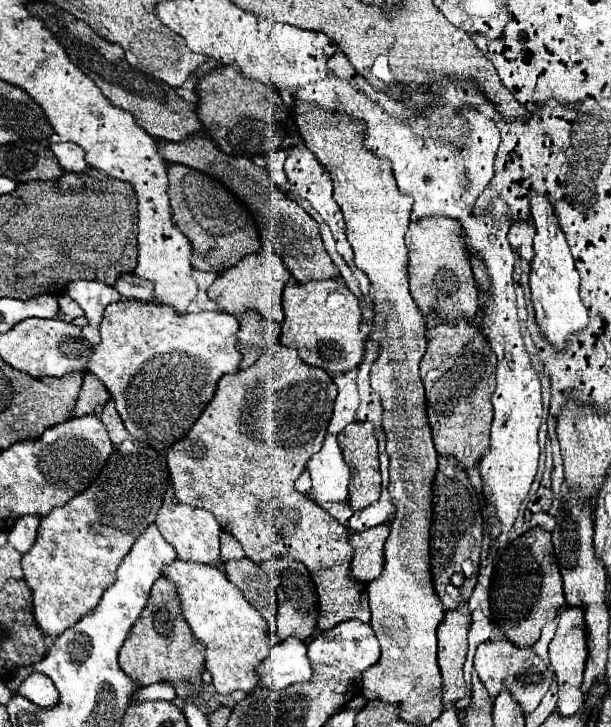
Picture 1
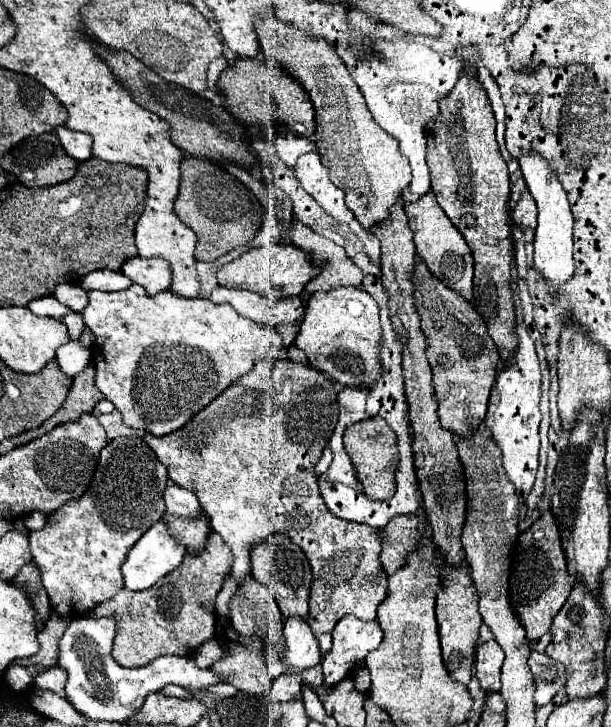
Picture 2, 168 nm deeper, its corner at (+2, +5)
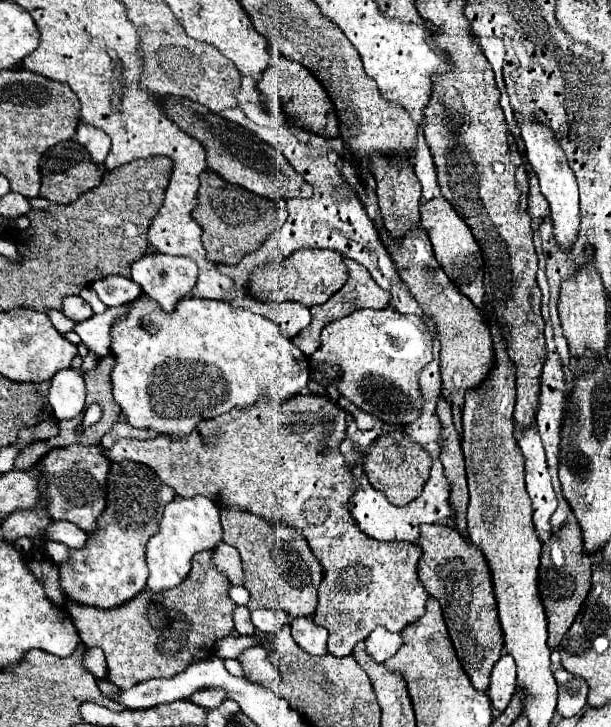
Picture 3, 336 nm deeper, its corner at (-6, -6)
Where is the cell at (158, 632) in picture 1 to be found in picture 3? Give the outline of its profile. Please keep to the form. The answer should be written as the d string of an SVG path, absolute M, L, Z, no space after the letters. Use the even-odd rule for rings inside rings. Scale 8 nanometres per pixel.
M212 550L198 552L192 558L188 578L174 590L156 596L142 592L128 600L128 604L110 608L108 612L72 604L70 600L66 602L82 642L104 650L108 678L118 688L130 688L148 678L168 678L184 672L190 664L210 658L214 654L214 642L232 632L232 612L236 604L228 598L230 580L214 566L212 554Z

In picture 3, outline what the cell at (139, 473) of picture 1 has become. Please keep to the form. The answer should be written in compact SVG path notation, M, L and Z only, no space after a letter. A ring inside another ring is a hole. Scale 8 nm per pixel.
M122 460L110 466L106 508L100 514L96 528L88 532L84 548L70 548L68 560L58 564L60 586L66 598L76 604L94 608L116 608L132 600L148 580L146 544L156 534L162 522L162 512L172 502L176 492L164 484L158 474L134 460Z

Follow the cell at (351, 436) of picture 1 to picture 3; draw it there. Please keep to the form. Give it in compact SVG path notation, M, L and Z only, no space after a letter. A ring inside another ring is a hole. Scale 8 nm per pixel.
M398 430L376 438L370 444L370 448L362 460L362 470L368 476L370 484L374 488L378 488L388 498L388 502L394 506L404 506L404 504L412 502L416 496L420 496L422 486L428 478L430 466L432 466L432 460L428 456L428 452L424 452L424 448L414 444L412 438L408 438L404 432L398 432Z

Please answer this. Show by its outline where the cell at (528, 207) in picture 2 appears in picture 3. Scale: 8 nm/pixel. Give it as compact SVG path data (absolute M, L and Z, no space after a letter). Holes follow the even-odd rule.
M534 172L530 174L530 198L528 198L528 214L530 218L548 218L548 202L542 198L542 192L538 188L538 180Z

